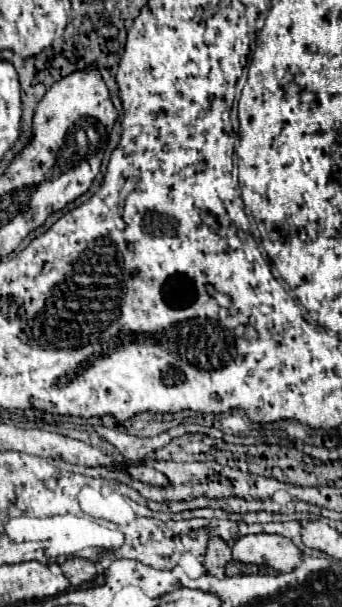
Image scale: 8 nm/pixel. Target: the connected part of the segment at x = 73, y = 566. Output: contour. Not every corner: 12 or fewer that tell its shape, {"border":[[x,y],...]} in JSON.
{"border":[[69,558],[61,570],[73,586],[97,576],[95,564]]}

